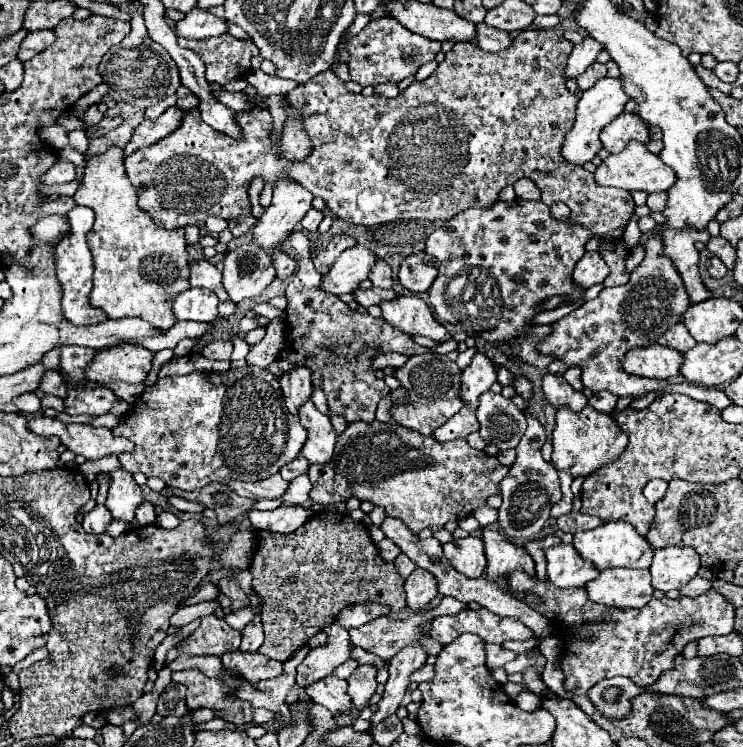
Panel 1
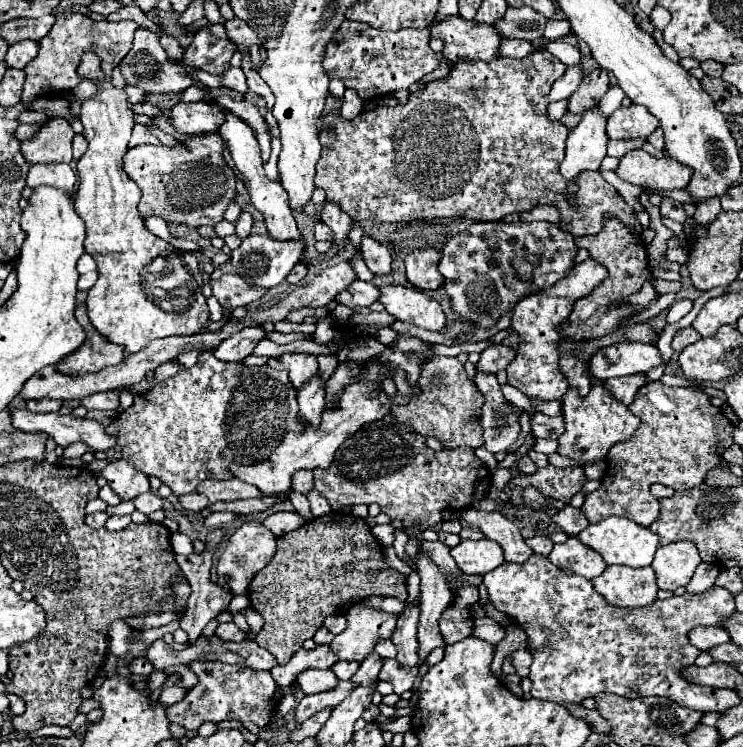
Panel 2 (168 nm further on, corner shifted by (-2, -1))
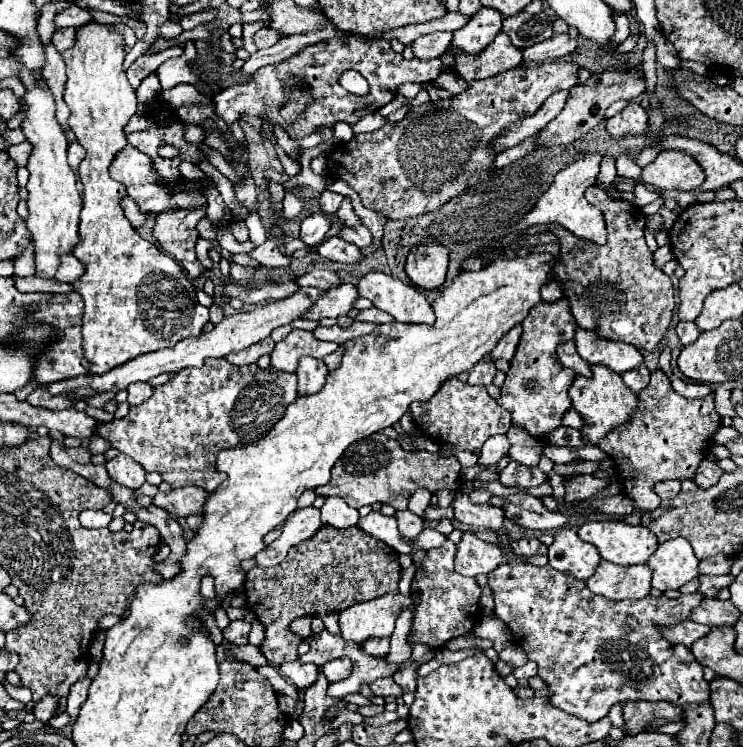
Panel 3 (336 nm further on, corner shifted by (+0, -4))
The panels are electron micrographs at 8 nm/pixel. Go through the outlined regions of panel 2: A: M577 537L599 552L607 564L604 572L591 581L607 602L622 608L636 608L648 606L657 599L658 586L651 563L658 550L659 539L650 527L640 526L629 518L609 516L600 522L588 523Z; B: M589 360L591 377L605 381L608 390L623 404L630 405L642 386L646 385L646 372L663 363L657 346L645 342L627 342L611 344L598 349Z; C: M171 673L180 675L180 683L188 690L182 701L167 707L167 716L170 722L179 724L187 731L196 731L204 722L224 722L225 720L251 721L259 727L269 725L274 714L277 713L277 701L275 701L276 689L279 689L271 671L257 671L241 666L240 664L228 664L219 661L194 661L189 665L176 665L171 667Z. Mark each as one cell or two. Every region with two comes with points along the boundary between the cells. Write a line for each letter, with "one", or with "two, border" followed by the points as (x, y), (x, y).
A: two, border (607, 565), (623, 564), (632, 567), (650, 565)
B: two, border (645, 373), (639, 372), (616, 376), (605, 381)
C: two, border (189, 665), (188, 668), (196, 676), (196, 683), (188, 690)

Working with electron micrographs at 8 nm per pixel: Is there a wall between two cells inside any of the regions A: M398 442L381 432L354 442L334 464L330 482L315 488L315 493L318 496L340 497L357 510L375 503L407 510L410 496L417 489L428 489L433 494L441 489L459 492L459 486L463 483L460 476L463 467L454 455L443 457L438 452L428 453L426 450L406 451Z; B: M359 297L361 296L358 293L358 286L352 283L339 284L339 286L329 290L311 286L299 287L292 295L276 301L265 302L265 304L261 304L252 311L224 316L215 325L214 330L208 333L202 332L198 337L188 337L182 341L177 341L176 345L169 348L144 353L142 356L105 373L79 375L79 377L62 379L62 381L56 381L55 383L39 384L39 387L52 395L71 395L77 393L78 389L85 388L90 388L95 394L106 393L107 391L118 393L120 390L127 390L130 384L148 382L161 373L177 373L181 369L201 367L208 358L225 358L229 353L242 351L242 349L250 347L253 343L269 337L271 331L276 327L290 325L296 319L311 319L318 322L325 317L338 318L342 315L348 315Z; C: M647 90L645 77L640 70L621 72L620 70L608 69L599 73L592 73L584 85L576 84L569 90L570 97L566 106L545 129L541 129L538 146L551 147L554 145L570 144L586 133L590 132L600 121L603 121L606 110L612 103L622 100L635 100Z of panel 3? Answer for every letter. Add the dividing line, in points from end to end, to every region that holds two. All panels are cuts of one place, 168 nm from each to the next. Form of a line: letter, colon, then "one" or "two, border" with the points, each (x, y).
A: one
B: two, border (326, 290), (313, 304), (303, 317)
C: one

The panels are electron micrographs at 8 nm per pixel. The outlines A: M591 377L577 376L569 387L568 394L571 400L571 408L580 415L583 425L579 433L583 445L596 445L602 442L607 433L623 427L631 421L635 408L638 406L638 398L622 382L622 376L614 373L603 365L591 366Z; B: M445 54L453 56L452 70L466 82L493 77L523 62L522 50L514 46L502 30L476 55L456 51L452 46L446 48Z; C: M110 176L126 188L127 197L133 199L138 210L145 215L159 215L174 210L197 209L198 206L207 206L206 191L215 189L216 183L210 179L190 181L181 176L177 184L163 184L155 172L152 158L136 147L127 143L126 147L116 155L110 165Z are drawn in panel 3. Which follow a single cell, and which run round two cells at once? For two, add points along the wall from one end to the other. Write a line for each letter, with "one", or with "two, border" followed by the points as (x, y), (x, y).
A: one
B: one
C: one

